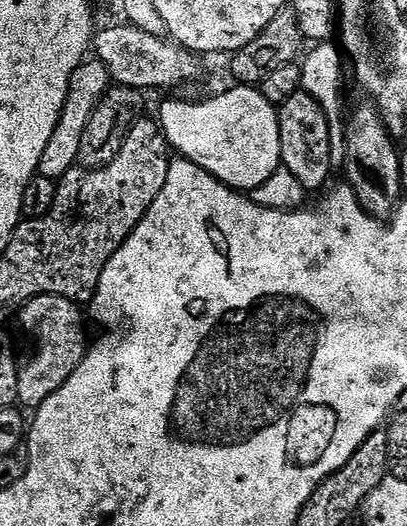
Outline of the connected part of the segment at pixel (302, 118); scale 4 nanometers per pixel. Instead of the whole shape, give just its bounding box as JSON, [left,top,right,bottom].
[278,92,335,190]

